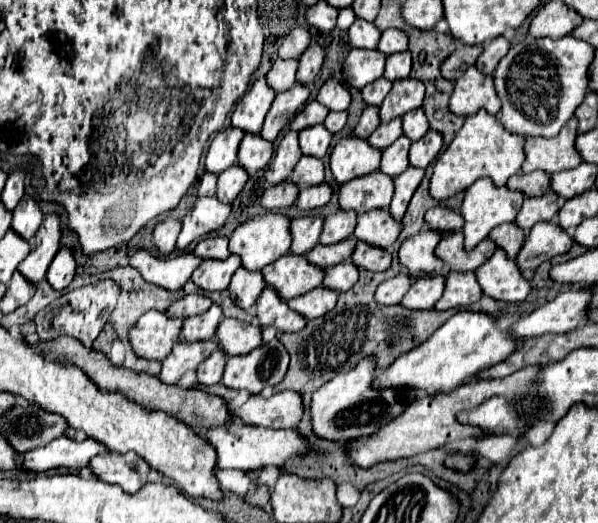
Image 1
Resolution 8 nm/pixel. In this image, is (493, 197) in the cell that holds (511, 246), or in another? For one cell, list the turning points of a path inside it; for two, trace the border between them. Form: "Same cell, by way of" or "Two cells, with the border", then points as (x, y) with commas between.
Two cells, with the border (487, 239), (489, 232), (492, 232), (496, 227), (499, 227), (501, 224), (511, 222), (515, 223)

